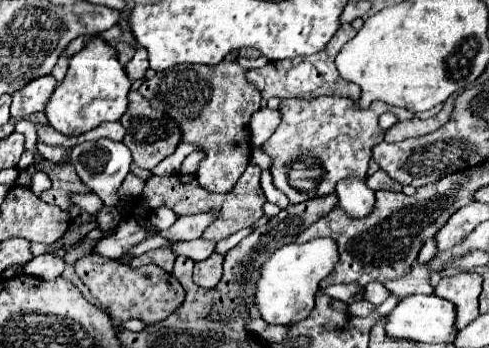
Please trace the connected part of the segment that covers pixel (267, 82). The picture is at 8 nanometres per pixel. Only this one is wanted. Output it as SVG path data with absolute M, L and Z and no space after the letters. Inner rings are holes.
M341 24L335 36L329 40L327 48L313 54L313 56L303 56L303 58L293 58L293 60L279 60L279 62L269 62L267 66L259 70L249 70L247 80L255 84L265 100L269 98L317 98L317 96L341 96L341 98L359 98L359 86L353 86L351 82L343 80L335 68L335 56L347 44L357 30L351 24Z

